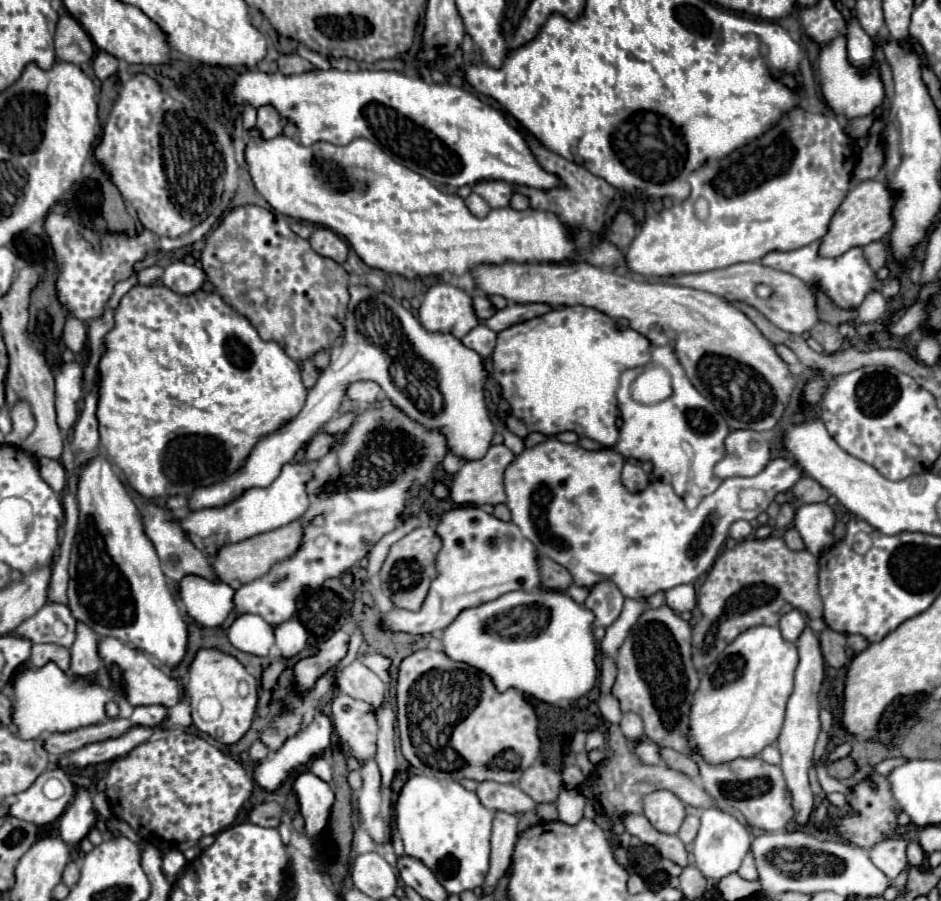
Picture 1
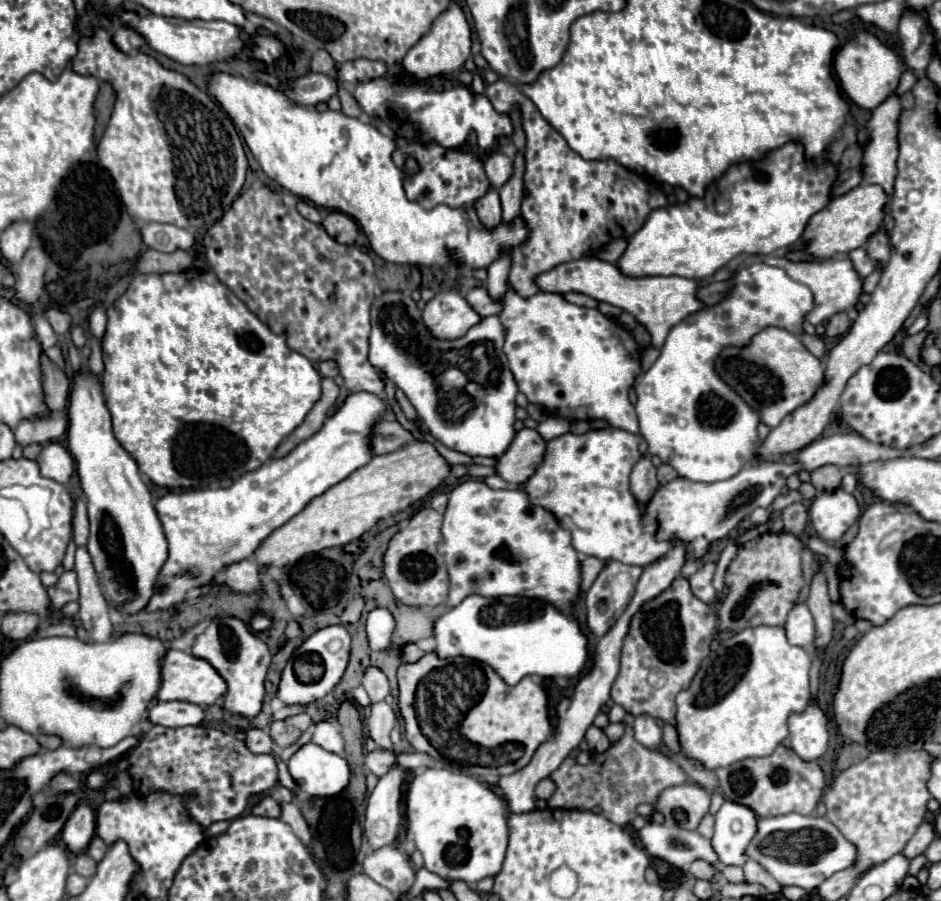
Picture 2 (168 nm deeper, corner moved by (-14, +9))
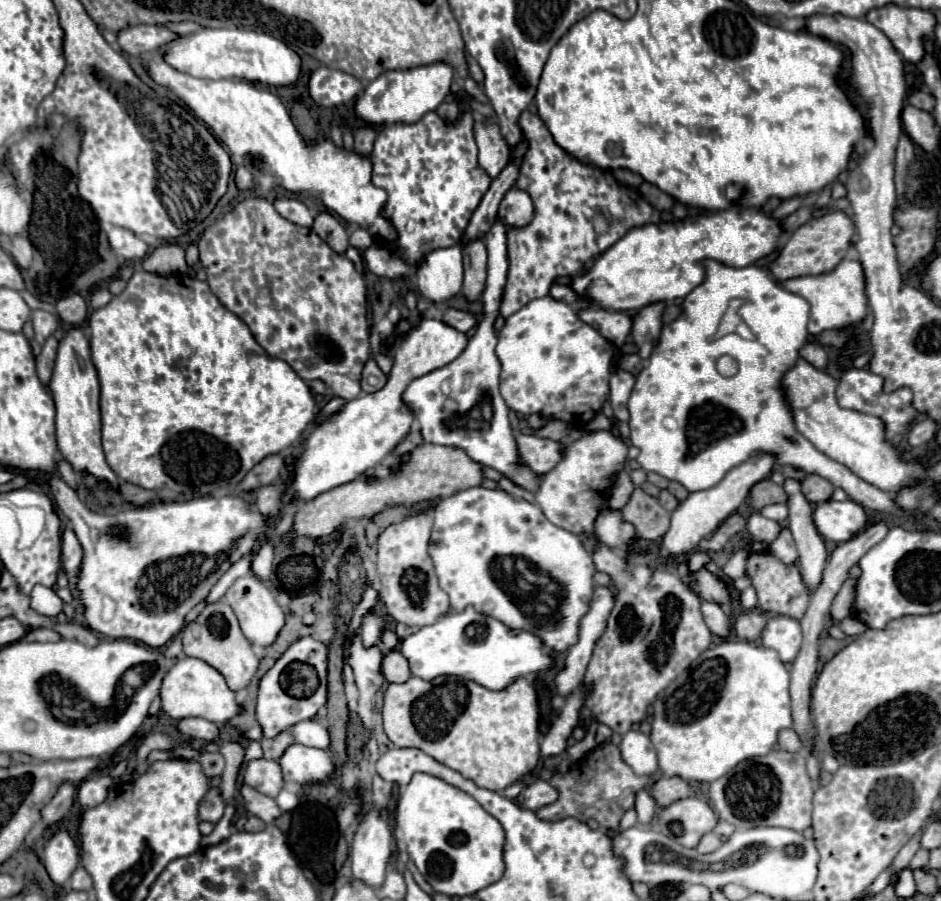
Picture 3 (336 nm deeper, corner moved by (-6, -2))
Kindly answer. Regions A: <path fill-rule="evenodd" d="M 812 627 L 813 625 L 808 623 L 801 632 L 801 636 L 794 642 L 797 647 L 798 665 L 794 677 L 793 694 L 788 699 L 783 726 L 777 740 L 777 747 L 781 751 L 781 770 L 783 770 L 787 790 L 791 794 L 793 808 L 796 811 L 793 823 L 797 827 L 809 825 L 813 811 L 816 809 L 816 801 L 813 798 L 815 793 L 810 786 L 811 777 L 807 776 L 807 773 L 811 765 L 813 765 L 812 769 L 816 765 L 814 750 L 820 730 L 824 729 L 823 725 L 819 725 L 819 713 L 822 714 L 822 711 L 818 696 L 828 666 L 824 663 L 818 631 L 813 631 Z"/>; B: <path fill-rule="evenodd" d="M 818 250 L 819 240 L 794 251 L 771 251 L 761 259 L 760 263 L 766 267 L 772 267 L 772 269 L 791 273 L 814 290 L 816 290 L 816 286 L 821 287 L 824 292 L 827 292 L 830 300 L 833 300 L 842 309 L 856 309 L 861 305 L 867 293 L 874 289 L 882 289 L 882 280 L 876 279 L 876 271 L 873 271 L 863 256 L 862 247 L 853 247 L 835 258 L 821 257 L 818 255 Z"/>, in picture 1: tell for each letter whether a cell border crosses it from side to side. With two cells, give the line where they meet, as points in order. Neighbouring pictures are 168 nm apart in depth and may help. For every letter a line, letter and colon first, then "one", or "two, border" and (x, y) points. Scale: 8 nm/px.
A: one
B: one

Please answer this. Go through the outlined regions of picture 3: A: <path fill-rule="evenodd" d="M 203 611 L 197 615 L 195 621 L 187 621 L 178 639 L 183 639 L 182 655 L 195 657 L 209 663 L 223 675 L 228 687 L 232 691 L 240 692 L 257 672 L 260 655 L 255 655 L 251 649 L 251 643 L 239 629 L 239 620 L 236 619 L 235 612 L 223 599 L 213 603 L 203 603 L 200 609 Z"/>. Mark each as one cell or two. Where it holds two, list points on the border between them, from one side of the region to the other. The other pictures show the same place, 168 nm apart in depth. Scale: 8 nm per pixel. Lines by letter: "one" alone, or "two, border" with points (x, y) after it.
A: one

